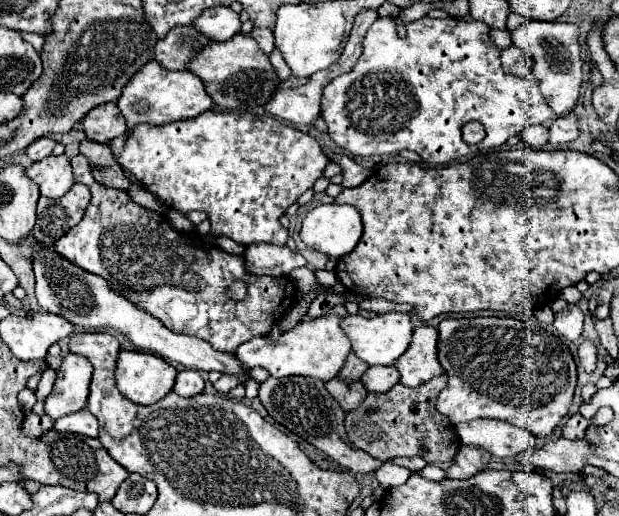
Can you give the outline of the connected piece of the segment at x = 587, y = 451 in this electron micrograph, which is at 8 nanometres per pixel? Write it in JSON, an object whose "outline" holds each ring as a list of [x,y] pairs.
{"outline":[[[558,438],[544,444],[542,450],[536,450],[534,456],[524,460],[530,468],[544,468],[554,472],[574,472],[582,474],[588,458],[594,454],[592,446],[586,440],[568,440]]]}

